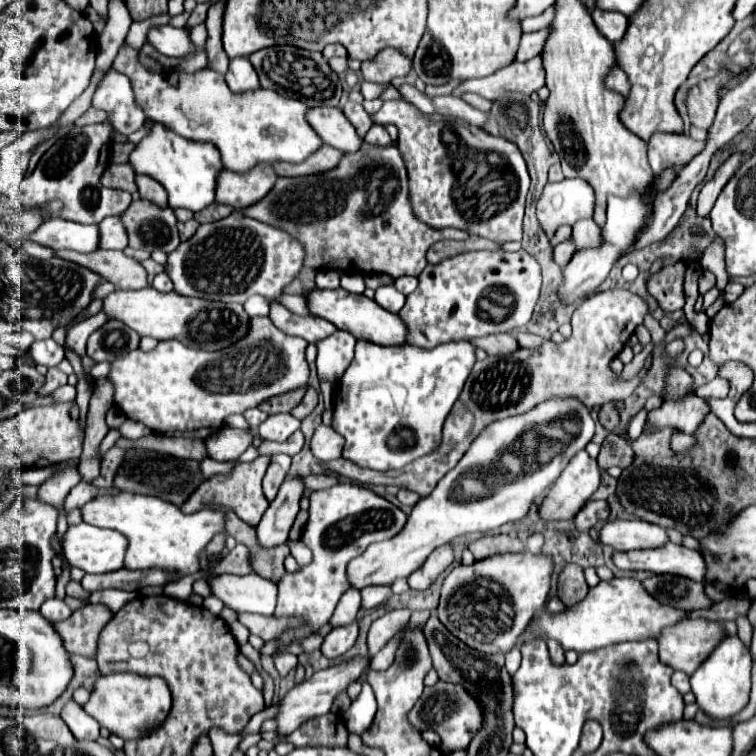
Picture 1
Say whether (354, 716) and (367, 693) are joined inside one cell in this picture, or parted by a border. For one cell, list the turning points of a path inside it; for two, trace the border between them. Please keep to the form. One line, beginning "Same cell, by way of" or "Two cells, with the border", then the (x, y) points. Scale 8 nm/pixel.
Same cell, by way of (364, 705)

